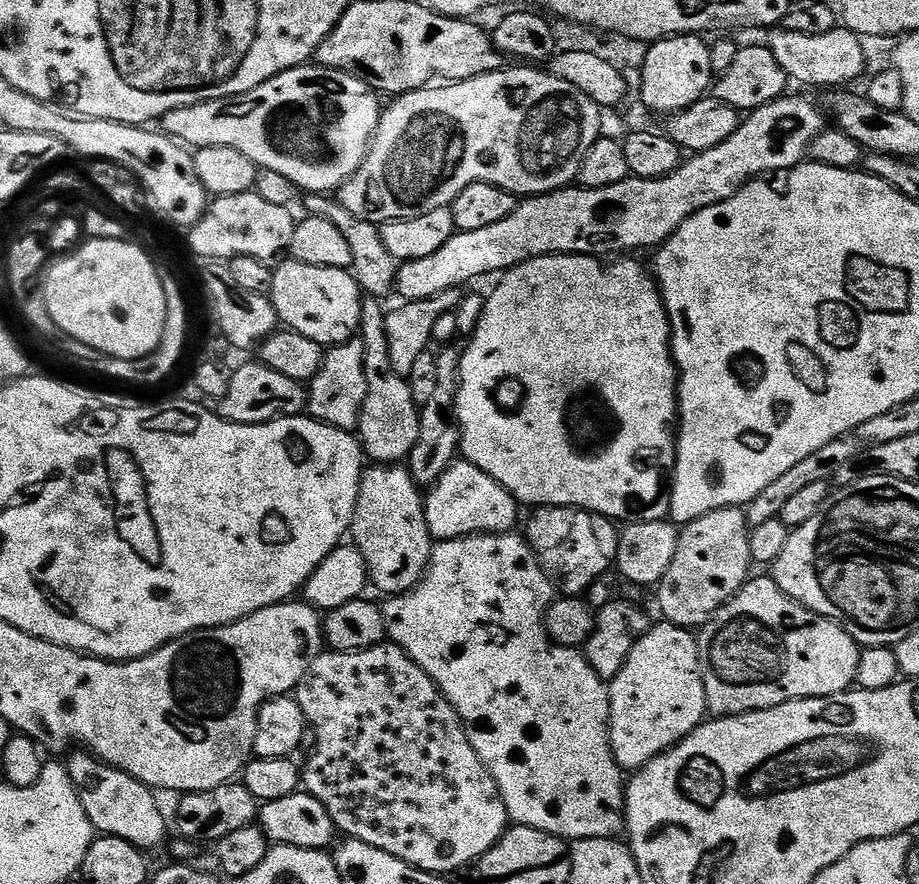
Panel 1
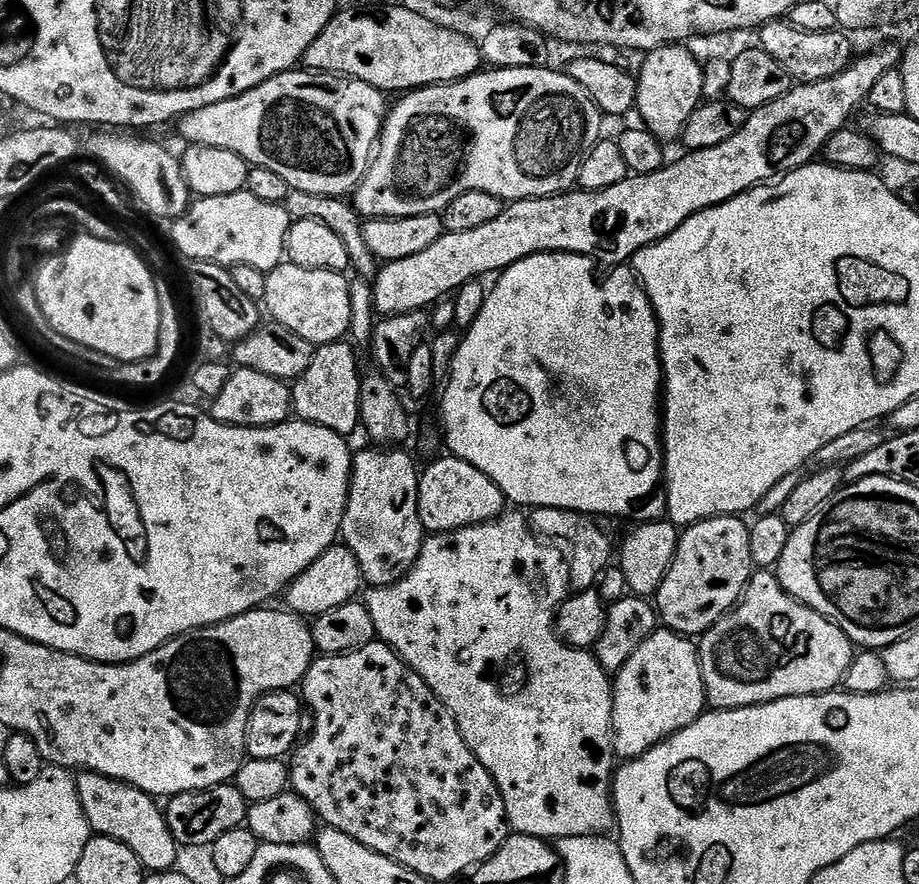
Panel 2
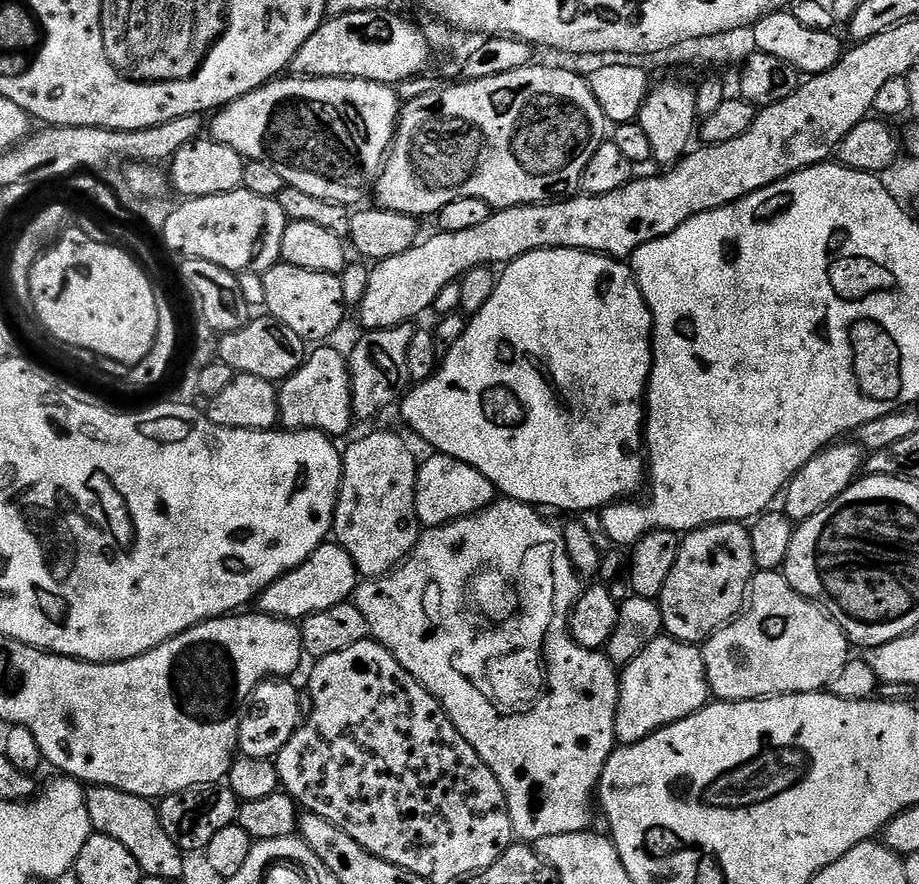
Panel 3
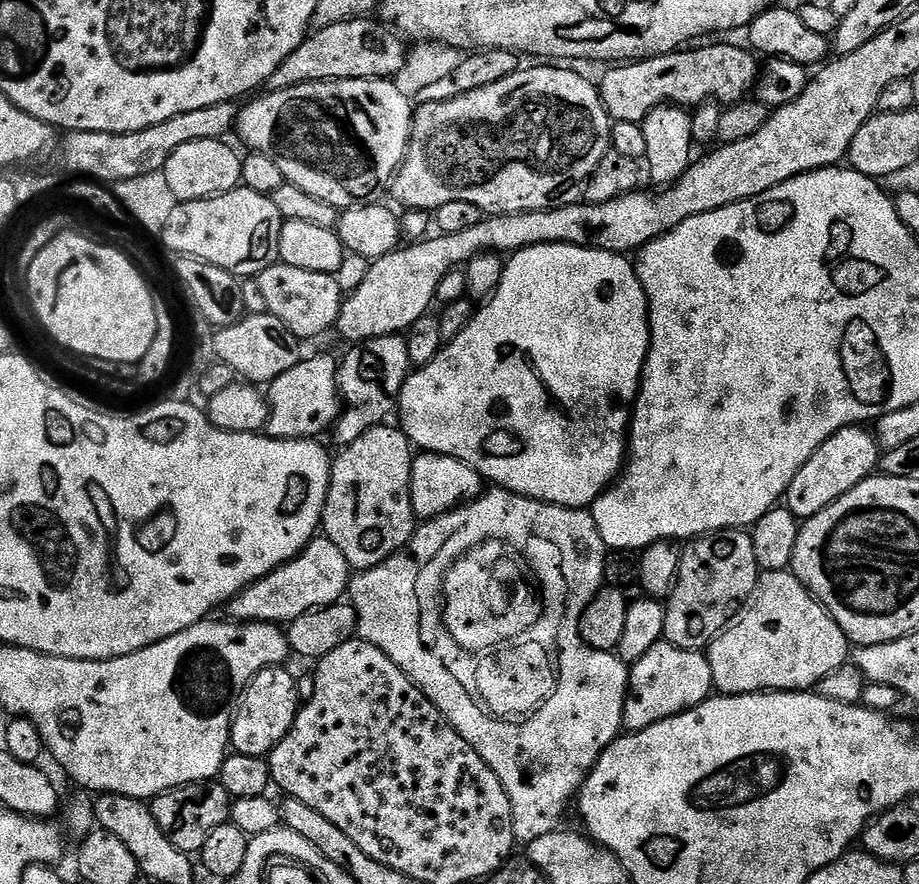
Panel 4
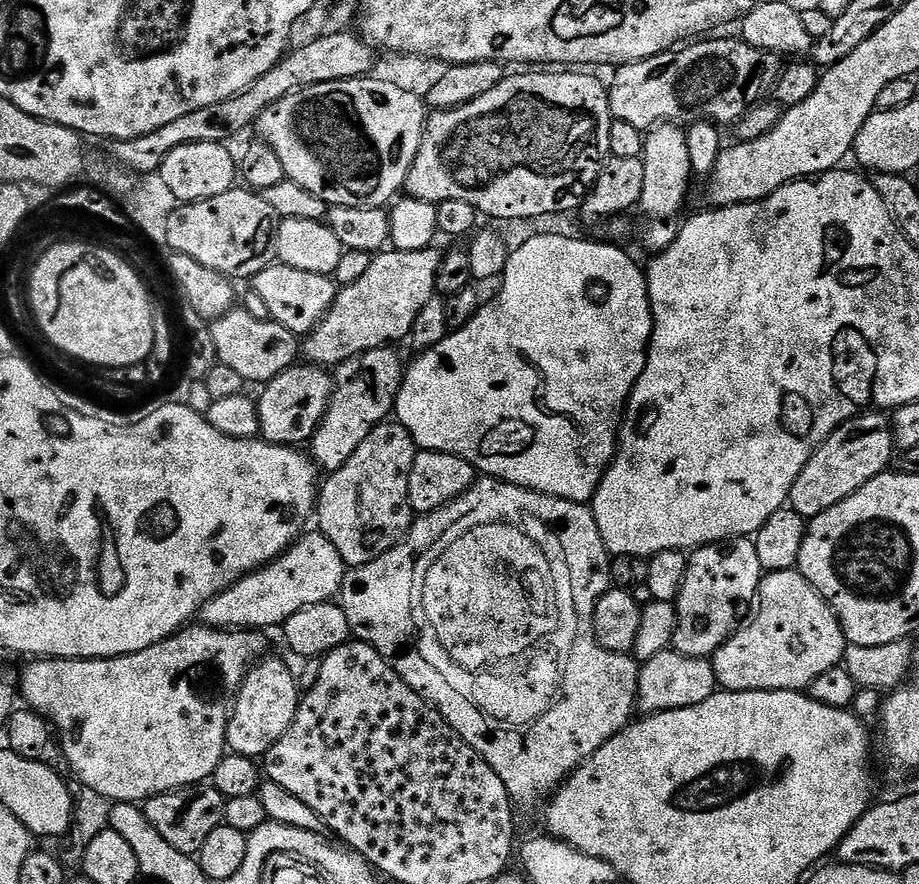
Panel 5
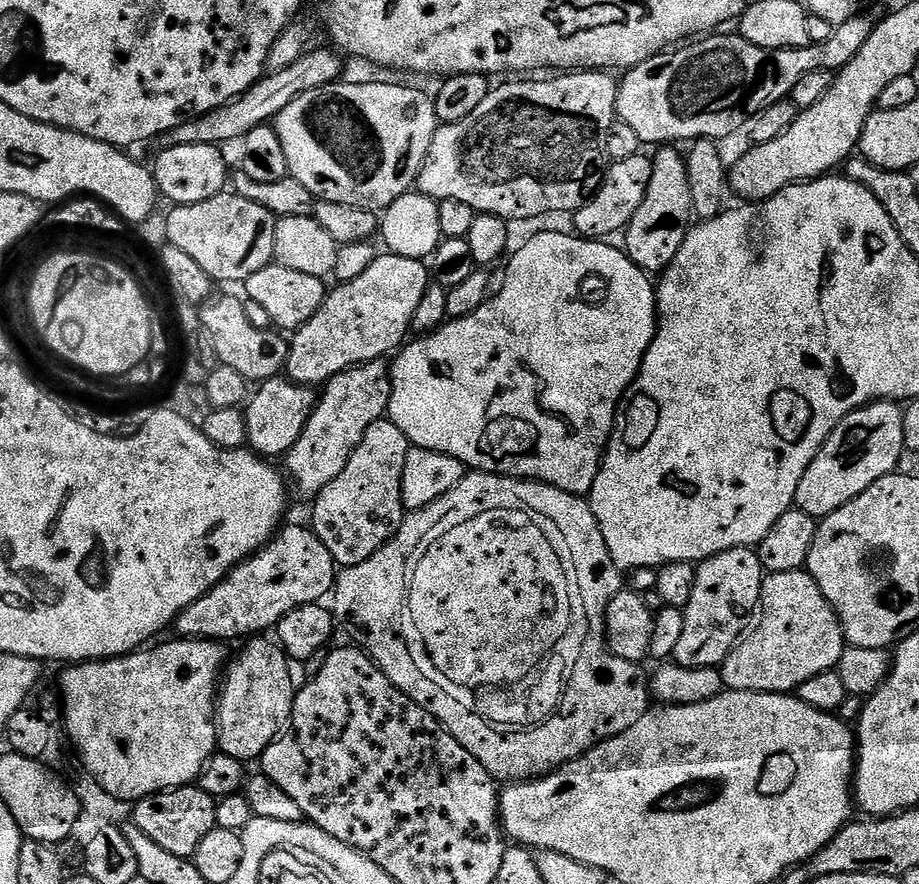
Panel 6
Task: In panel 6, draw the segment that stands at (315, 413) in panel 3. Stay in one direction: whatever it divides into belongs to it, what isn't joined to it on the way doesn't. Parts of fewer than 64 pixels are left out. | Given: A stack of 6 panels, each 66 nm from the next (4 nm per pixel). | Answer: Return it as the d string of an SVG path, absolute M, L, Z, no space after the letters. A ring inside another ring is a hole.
M287 378L263 381L260 388L251 393L243 409L248 444L251 451L261 458L283 458L298 442L302 430L306 430L306 422L316 408L317 393L309 385L294 384Z

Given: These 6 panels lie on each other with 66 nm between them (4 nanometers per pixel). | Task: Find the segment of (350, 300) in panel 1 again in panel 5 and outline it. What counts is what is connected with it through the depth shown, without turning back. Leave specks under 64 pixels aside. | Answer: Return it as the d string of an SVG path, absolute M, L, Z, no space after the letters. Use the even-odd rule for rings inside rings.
M272 262L254 278L254 290L258 298L266 302L270 319L286 326L286 330L290 330L298 338L303 338L320 325L320 321L330 310L338 285L332 276L309 274L306 270L294 270L294 266Z

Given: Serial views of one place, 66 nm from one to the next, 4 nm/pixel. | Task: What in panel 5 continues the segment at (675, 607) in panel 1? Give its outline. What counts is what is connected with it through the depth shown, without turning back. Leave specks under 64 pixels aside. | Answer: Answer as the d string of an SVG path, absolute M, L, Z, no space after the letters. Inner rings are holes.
M751 539L723 540L720 544L707 544L704 548L695 549L688 556L684 585L674 601L676 629L672 648L683 656L699 660L714 655L753 611L761 579L758 550Z

